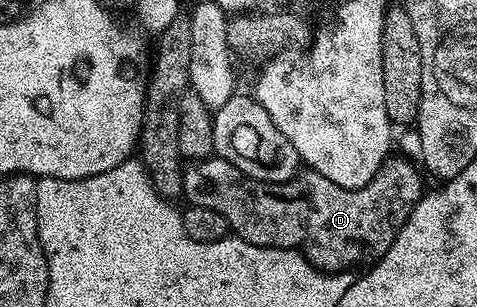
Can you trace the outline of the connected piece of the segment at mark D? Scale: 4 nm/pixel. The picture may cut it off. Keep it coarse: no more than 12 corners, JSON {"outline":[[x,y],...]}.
{"outline":[[390,156],[367,185],[305,168],[184,167],[183,198],[256,246],[349,272],[391,248],[422,171]]}

